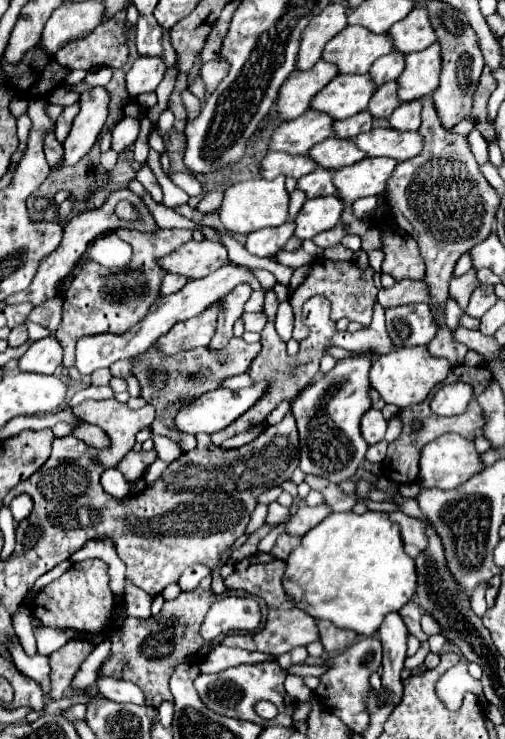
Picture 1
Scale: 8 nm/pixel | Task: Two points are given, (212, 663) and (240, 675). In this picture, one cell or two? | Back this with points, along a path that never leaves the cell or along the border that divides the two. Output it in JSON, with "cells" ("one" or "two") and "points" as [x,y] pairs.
{"cells":"two","points":[[202,673],[219,673],[223,670],[226,670],[227,668],[235,667],[241,664],[259,663],[269,660],[276,660]]}

